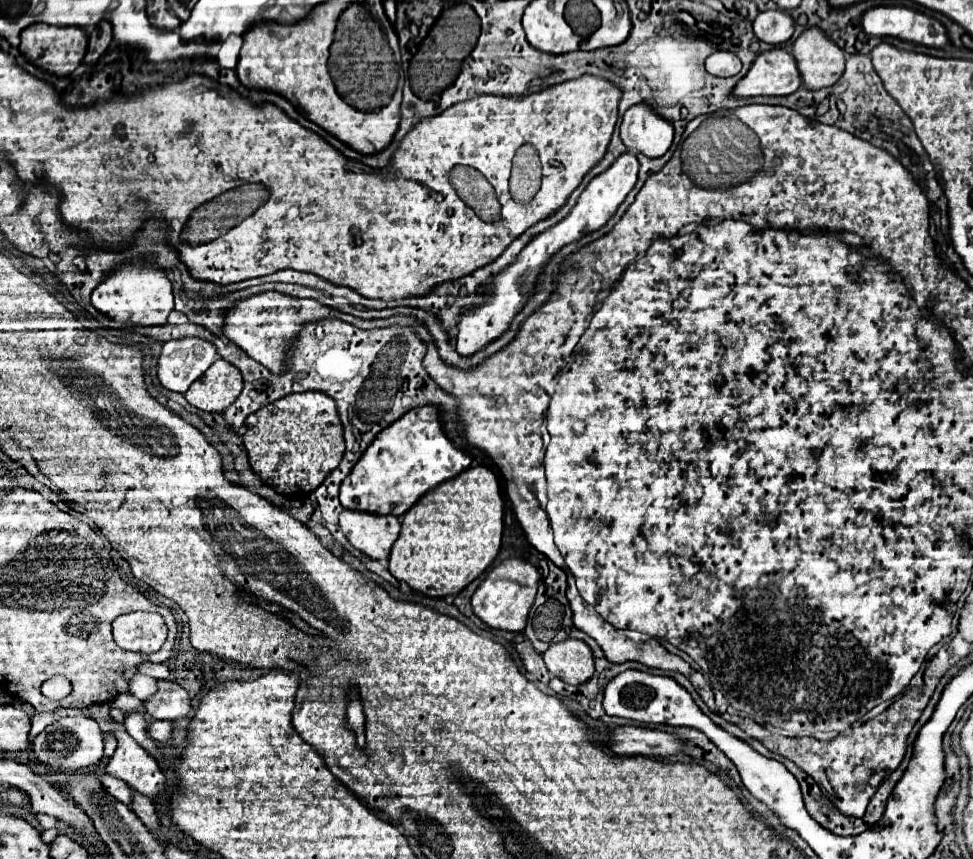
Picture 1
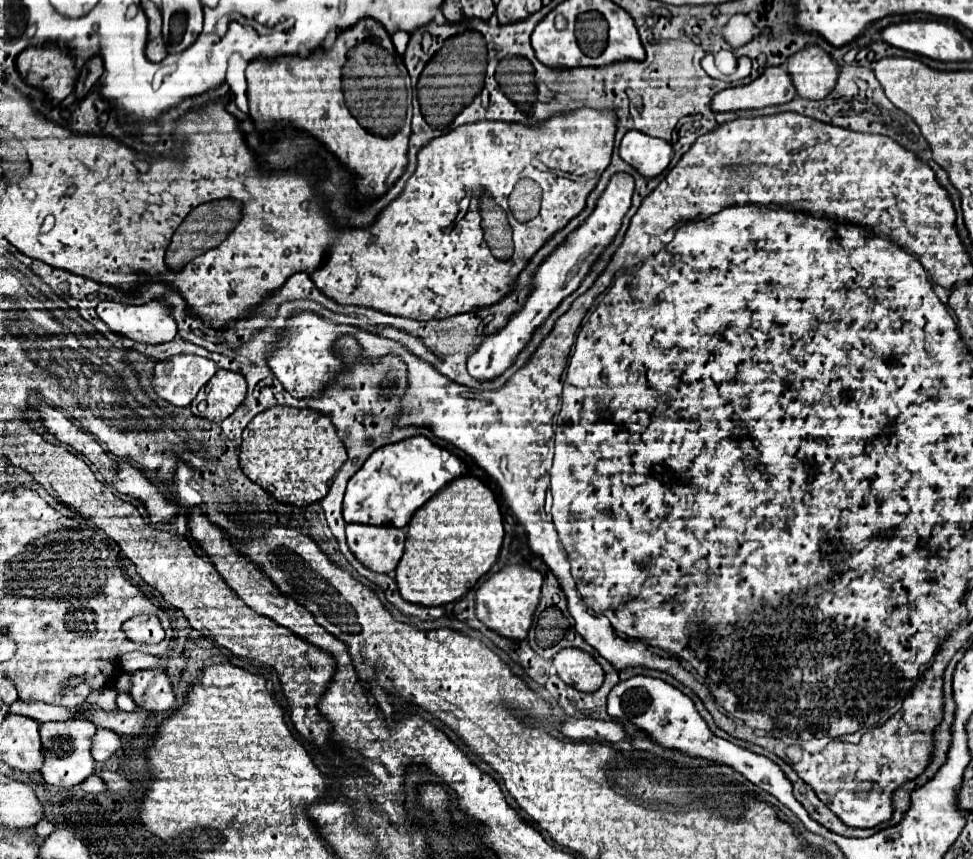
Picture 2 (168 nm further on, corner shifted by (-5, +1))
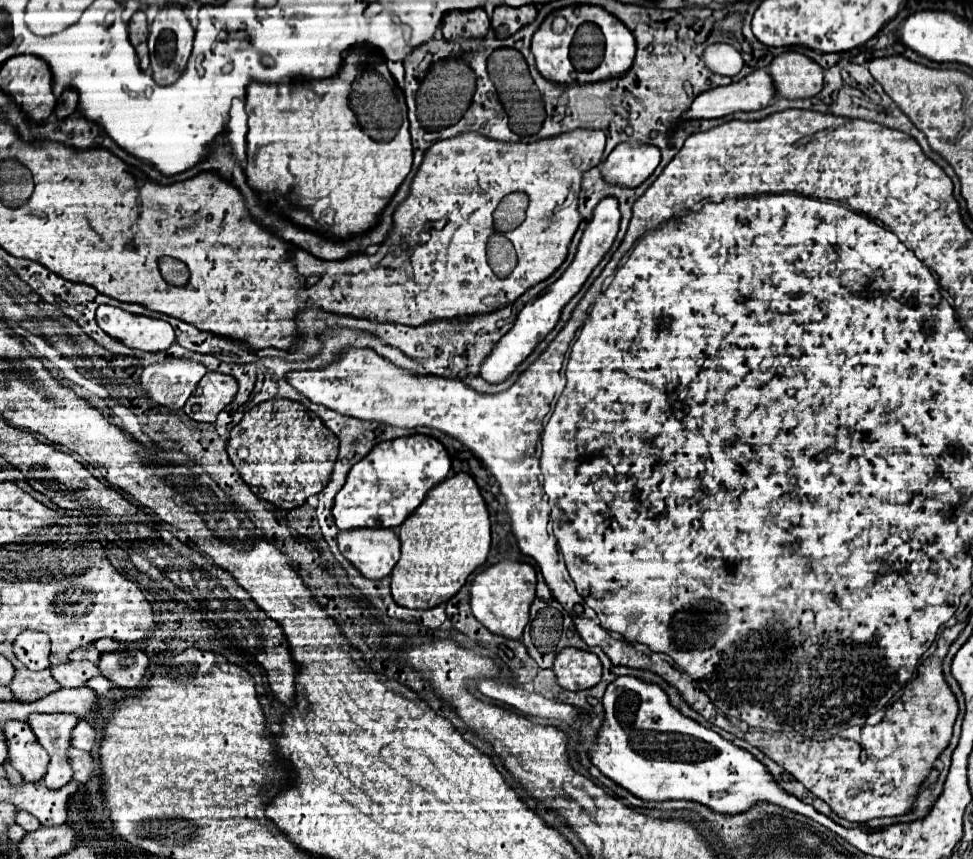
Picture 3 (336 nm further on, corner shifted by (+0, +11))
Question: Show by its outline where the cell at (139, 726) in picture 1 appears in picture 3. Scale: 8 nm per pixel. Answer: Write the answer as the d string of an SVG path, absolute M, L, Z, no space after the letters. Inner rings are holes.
M95 676L95 678L87 680L85 686L91 688L93 692L97 692L97 694L107 694L107 692L113 688L113 684L111 684L107 678L103 678L103 676Z

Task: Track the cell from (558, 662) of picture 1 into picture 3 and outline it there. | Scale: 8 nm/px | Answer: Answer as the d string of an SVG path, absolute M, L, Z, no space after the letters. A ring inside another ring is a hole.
M565 648L557 654L553 672L565 690L587 690L601 680L601 662L593 652Z

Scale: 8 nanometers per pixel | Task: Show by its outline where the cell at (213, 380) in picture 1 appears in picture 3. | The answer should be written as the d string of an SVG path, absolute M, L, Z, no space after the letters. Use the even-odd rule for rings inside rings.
M207 372L195 394L187 400L183 412L195 422L215 422L217 414L235 398L237 382L235 378L219 372Z

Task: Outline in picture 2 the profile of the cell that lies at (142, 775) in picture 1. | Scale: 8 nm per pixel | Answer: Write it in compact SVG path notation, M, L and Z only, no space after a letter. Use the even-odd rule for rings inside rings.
M16 700L8 708L8 712L30 716L30 718L38 720L40 724L44 724L44 722L50 722L50 720L72 718L76 708L60 708L60 706L52 706L52 704L44 704L44 702L20 702L20 700Z

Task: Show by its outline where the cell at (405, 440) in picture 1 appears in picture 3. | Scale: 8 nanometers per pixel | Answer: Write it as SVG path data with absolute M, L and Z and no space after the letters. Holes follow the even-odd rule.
M409 436L377 444L359 460L345 486L335 496L333 518L339 530L351 528L397 528L425 500L427 492L443 482L451 470L451 460L441 442L431 436Z

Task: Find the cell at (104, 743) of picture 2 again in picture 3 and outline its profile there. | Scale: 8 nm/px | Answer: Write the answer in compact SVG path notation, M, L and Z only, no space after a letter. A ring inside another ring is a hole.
M79 720L77 726L71 732L71 746L89 752L93 748L93 742L95 742L93 726L89 722L85 722L85 720Z

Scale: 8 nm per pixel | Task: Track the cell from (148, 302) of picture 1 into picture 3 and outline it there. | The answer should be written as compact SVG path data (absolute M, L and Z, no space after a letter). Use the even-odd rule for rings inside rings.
M113 306L97 308L97 324L107 336L143 352L163 352L175 342L169 322L135 316Z

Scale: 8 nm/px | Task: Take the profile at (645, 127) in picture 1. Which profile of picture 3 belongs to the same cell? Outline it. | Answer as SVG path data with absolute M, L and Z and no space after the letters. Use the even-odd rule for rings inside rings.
M619 144L601 166L603 180L607 180L607 184L623 188L637 188L655 172L659 160L661 160L659 148L653 146L633 148L629 144Z

